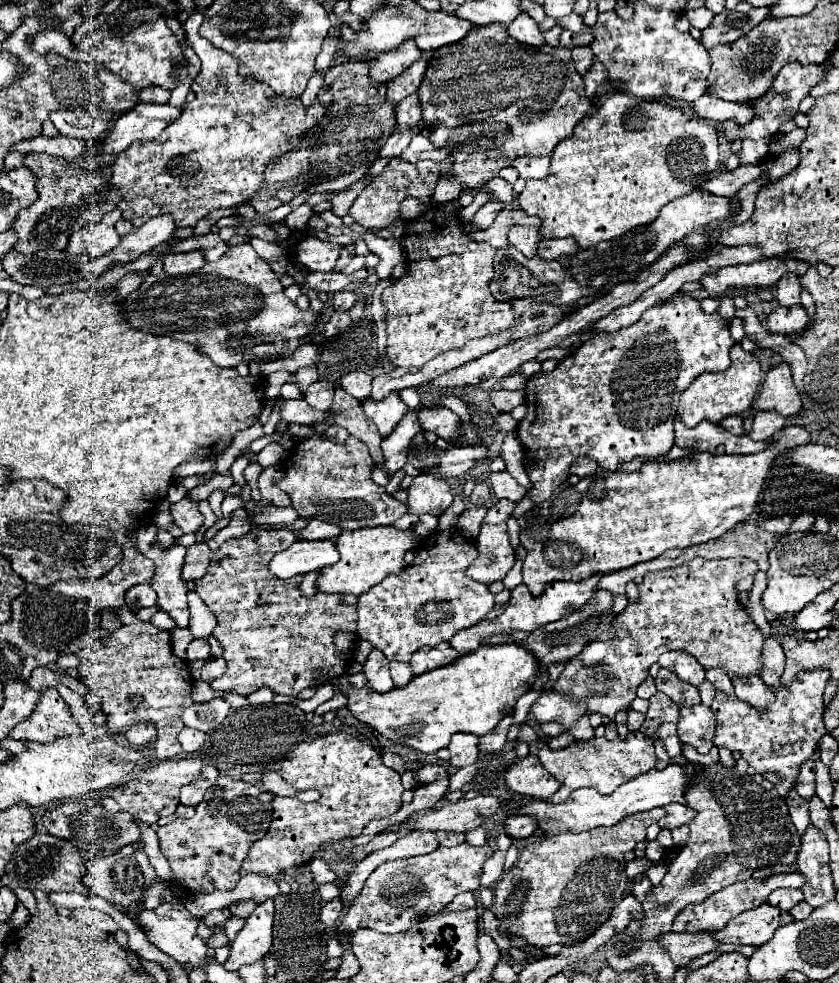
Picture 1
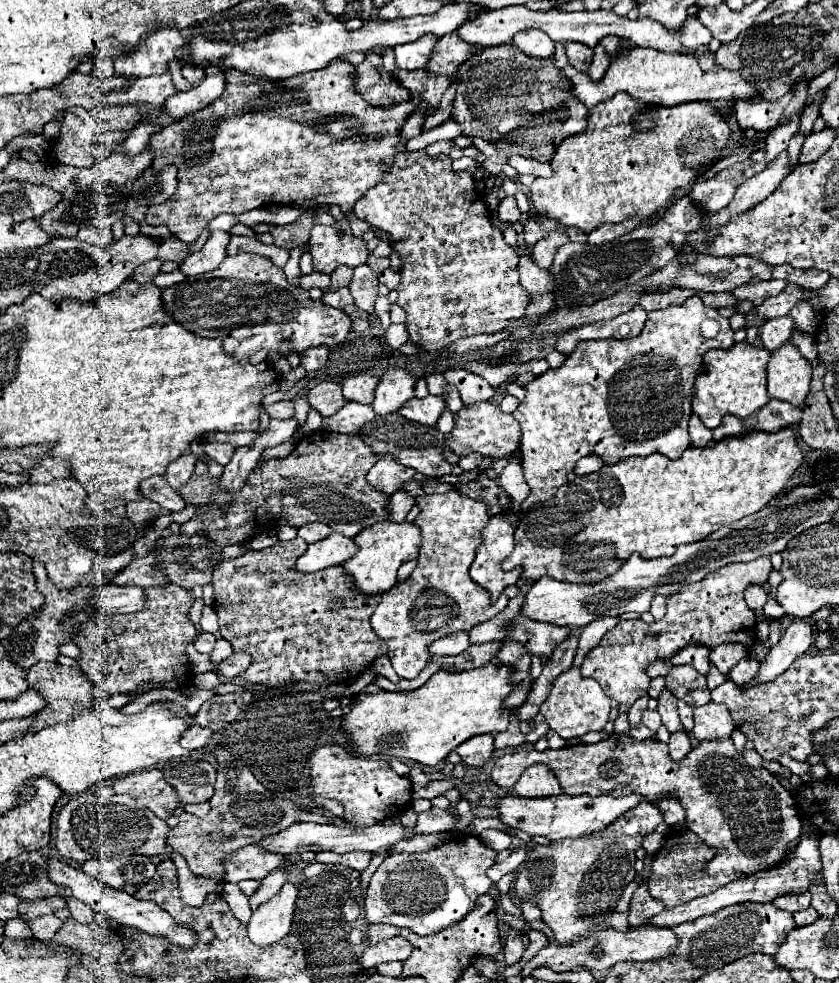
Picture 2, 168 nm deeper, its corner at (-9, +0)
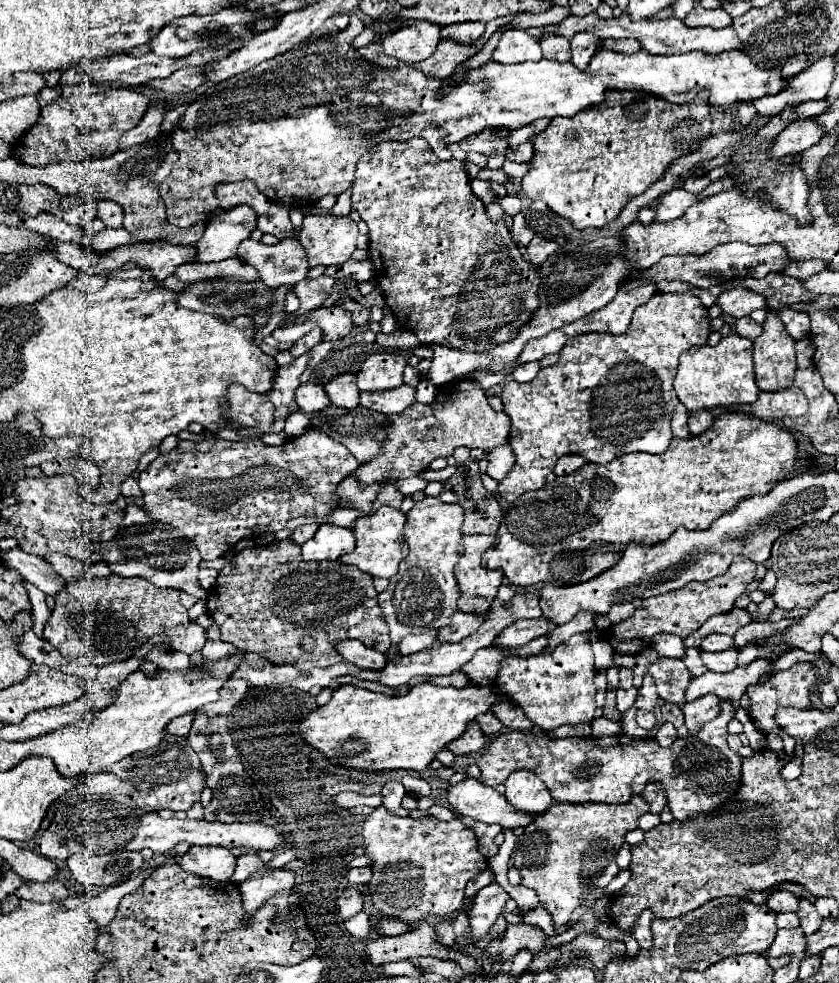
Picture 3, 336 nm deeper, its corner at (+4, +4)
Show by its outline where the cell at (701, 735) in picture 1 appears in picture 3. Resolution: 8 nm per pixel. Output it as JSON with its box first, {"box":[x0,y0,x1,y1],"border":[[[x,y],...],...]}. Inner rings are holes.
{"box":[681,694,721,734],"border":[[[707,694],[681,706],[689,734],[697,734],[707,722],[719,716],[719,702],[721,700],[715,698],[715,694]]]}

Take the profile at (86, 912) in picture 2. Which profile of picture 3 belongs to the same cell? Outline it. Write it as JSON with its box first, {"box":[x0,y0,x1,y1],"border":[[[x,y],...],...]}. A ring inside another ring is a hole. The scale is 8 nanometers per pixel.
{"box":[15,878,69,902],"border":[[[51,878],[49,882],[23,882],[15,894],[19,898],[39,900],[39,902],[59,902],[69,896],[67,888],[59,878]]]}

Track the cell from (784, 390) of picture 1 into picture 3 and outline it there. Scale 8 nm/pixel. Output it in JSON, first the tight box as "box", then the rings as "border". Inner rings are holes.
{"box":[753,310,795,392],"border":[[[769,310],[763,322],[763,334],[753,340],[755,382],[765,392],[789,388],[793,384],[795,340],[787,334],[781,318]]]}

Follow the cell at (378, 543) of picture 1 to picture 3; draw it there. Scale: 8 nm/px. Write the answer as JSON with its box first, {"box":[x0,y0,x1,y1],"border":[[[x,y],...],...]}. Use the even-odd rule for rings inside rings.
{"box":[341,506,407,578],"border":[[[381,506],[371,516],[357,518],[353,528],[353,534],[357,538],[357,548],[351,554],[345,554],[341,562],[359,566],[363,572],[371,574],[373,578],[395,576],[399,570],[399,562],[407,556],[407,542],[403,538],[405,522],[407,522],[407,516],[399,508],[391,508],[391,506]]]}

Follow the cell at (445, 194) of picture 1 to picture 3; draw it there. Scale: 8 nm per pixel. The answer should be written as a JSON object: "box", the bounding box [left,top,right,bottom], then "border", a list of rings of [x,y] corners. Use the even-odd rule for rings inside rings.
{"box":[161,16,787,228],"border":[[[353,16],[351,18],[351,24],[349,28],[345,28],[343,32],[339,32],[337,36],[329,36],[329,38],[319,38],[315,42],[305,42],[303,46],[291,50],[291,52],[285,52],[285,54],[279,54],[239,76],[231,76],[231,98],[227,98],[227,90],[225,94],[219,90],[219,88],[209,88],[207,92],[203,92],[201,96],[197,96],[195,102],[189,104],[183,120],[181,120],[181,126],[179,130],[175,130],[171,134],[171,138],[175,140],[175,148],[179,150],[179,160],[175,162],[173,166],[173,172],[163,180],[161,184],[161,198],[165,202],[165,208],[167,208],[167,222],[171,222],[173,226],[181,226],[181,228],[187,228],[195,222],[201,222],[209,216],[209,212],[213,212],[217,208],[217,198],[215,198],[215,186],[221,184],[221,182],[239,182],[239,180],[253,180],[259,190],[263,190],[263,194],[271,200],[271,202],[277,202],[281,206],[287,206],[287,208],[305,208],[305,206],[311,206],[315,204],[321,196],[327,196],[327,194],[333,194],[333,196],[339,196],[341,192],[345,192],[351,182],[353,182],[353,174],[355,174],[355,166],[359,162],[359,158],[371,150],[373,146],[377,146],[379,142],[385,142],[385,140],[407,140],[407,138],[413,138],[413,136],[419,136],[419,138],[425,138],[431,148],[435,150],[437,157],[440,160],[452,159],[452,154],[449,153],[447,146],[453,144],[453,142],[459,142],[483,128],[497,128],[497,126],[505,126],[505,128],[521,128],[525,124],[531,124],[533,120],[537,118],[555,118],[555,116],[567,116],[567,118],[573,118],[577,112],[589,108],[589,106],[597,106],[603,102],[603,92],[607,88],[613,88],[613,90],[645,90],[645,92],[651,92],[663,100],[669,100],[673,104],[685,104],[689,100],[693,100],[699,92],[703,90],[709,90],[711,92],[711,98],[709,98],[709,104],[711,106],[725,106],[725,104],[733,104],[733,102],[749,102],[749,100],[757,100],[757,98],[763,98],[763,96],[773,96],[773,94],[779,94],[787,80],[783,78],[781,70],[779,68],[765,68],[765,66],[757,66],[753,64],[753,60],[739,52],[739,50],[733,50],[733,52],[723,52],[723,54],[699,54],[699,52],[689,52],[689,54],[677,54],[677,56],[653,56],[653,54],[647,54],[647,52],[635,52],[635,54],[619,54],[619,52],[611,52],[611,50],[599,50],[595,54],[595,58],[591,58],[589,66],[585,70],[577,70],[575,66],[571,66],[571,62],[555,62],[555,60],[539,60],[539,62],[523,62],[523,64],[509,64],[509,66],[503,66],[499,62],[493,62],[489,60],[487,64],[483,64],[481,68],[475,68],[475,70],[467,70],[467,74],[463,76],[463,80],[459,82],[451,82],[451,78],[431,78],[431,76],[425,76],[421,70],[413,68],[413,66],[399,66],[399,68],[393,68],[393,70],[383,70],[371,62],[367,62],[365,58],[361,58],[357,54],[357,50],[353,52],[353,40],[361,34],[361,18]],[[445,84],[453,84],[451,92],[441,96],[441,88]]]}

